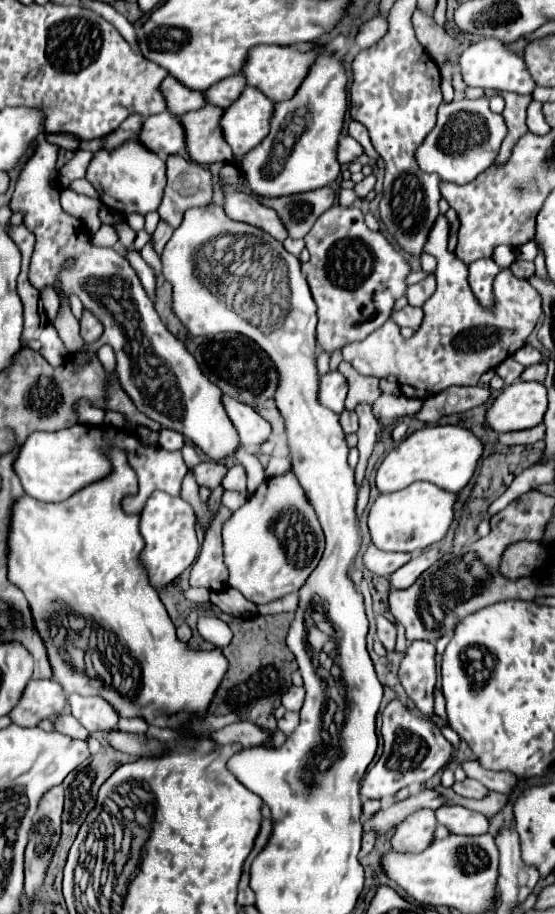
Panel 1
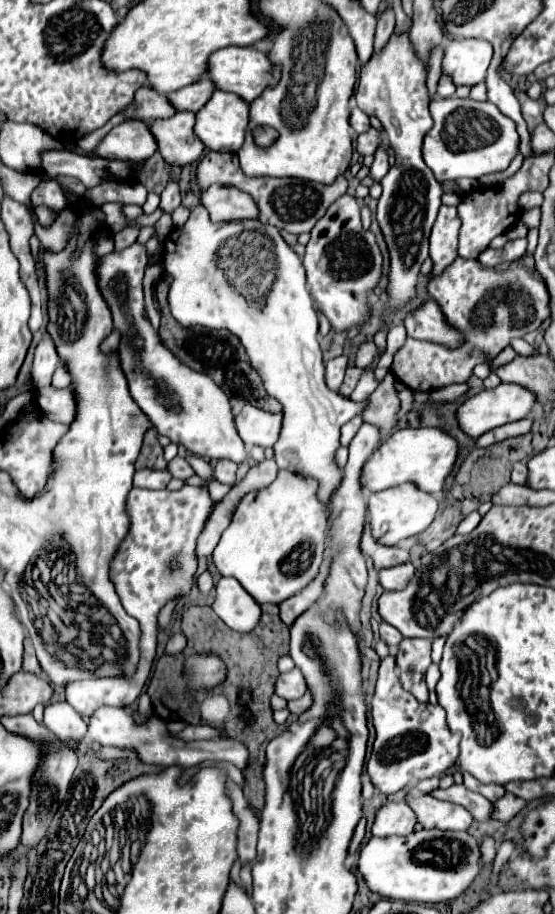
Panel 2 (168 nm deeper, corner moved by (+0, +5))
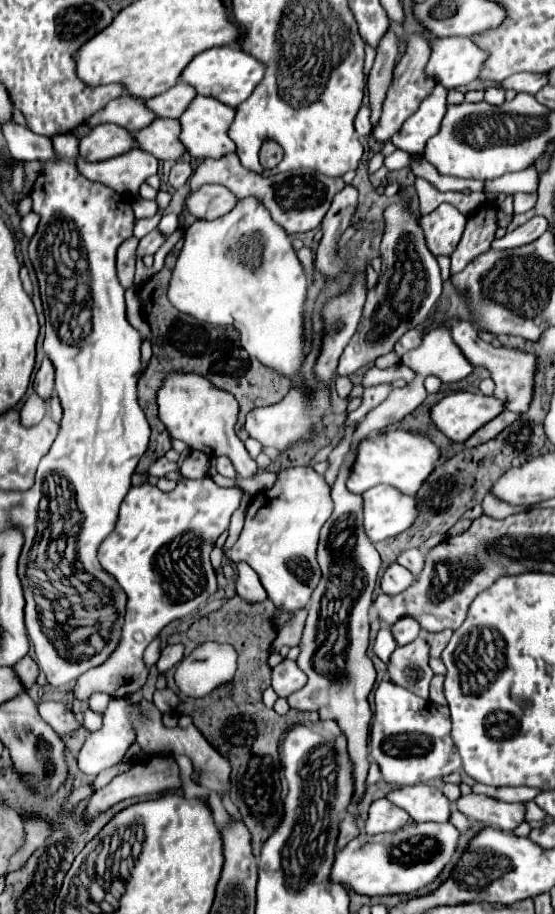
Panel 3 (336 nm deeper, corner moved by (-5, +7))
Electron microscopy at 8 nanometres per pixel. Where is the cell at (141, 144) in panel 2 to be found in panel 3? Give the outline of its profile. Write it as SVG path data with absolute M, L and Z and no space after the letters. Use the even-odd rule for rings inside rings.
M97 125L79 139L79 157L97 163L127 153L135 145L133 133L119 125Z

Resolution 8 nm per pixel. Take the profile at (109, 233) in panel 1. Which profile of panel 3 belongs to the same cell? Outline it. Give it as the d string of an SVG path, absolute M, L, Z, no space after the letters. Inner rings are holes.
M227 153L219 159L205 159L197 167L197 171L193 173L189 185L191 185L191 191L195 191L205 183L225 185L237 199L243 199L243 197L249 197L249 195L257 197L269 209L273 221L287 231L287 235L317 229L321 219L325 217L329 205L331 205L333 195L339 193L345 187L341 177L327 177L327 175L315 173L311 169L299 169L291 175L289 173L277 173L277 175L271 175L271 177L263 177L259 173L253 173L253 171L245 169L239 163L237 153Z

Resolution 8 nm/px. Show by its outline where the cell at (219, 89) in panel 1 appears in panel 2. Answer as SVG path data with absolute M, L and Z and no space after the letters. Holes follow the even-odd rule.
M202 77L198 83L192 83L180 91L174 91L168 95L170 103L176 107L176 111L200 111L202 105L210 101L210 95L214 95L214 83L210 83L208 77Z

